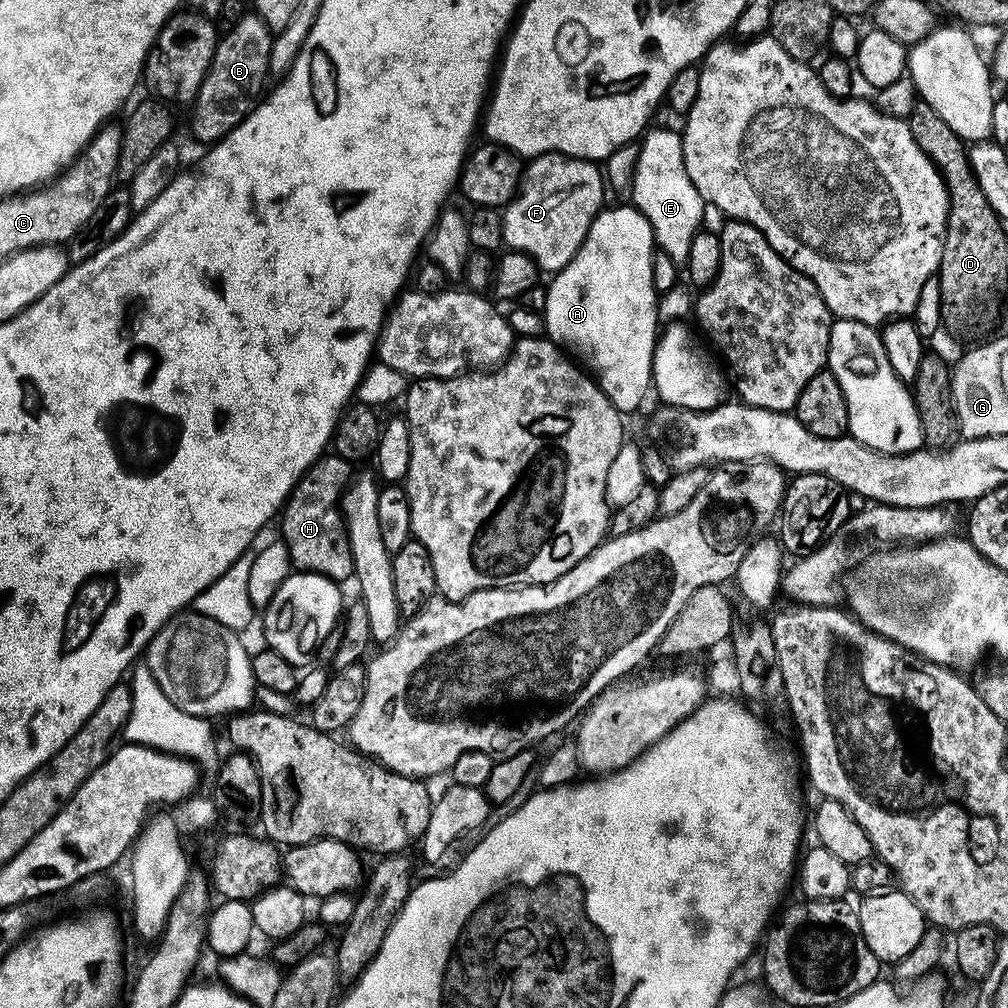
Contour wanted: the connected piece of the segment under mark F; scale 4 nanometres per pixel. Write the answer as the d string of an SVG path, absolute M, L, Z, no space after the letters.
M547 152L527 161L520 187L500 217L500 234L511 251L524 252L541 273L561 272L582 246L596 215L605 207L606 176L590 160Z

